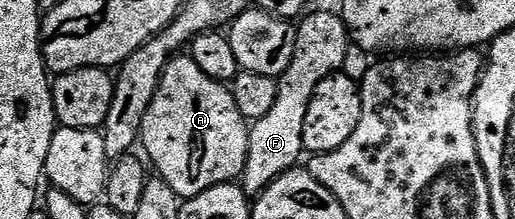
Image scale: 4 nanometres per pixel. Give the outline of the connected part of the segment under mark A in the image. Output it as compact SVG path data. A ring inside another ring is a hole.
M176 56L168 62L167 67L163 69L163 77L159 79L159 87L151 101L151 107L147 109L147 118L143 122L143 133L141 135L142 145L147 145L146 157L151 157L150 165L156 166L158 177L169 184L169 188L173 188L173 192L177 192L180 200L195 198L201 192L205 192L214 186L222 186L225 182L235 182L242 175L243 169L247 166L247 157L249 156L249 146L251 144L251 132L249 129L248 119L244 118L242 112L239 111L235 103L235 95L224 83L213 80L201 72L201 68L189 56Z

